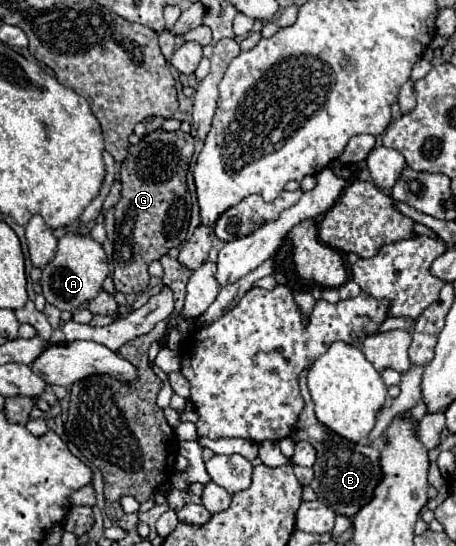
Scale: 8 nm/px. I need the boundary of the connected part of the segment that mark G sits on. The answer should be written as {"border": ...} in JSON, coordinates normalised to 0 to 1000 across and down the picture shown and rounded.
{"border":[[[336,240],[318,247],[300,266],[283,269],[283,288],[265,299],[265,364],[252,375],[252,467],[248,467],[248,518],[261,537],[309,537],[327,518],[322,485],[336,474],[362,467],[375,452],[393,452],[406,441],[414,416],[419,372],[406,368],[410,357],[410,310],[423,284],[423,251],[401,240]]]}

